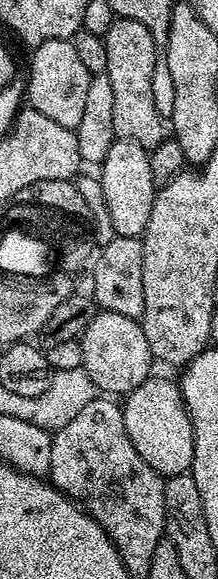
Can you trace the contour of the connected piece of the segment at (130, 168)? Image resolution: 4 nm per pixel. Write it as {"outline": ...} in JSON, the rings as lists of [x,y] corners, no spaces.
{"outline":[[[118,139],[110,147],[110,151],[106,151],[106,159],[99,166],[102,195],[106,195],[110,223],[117,237],[143,238],[146,223],[150,223],[150,207],[154,207],[158,186],[150,175],[148,155],[149,150],[138,147],[138,143]]]}

